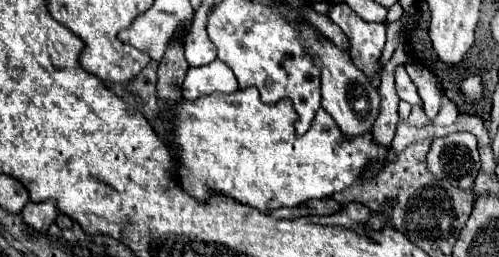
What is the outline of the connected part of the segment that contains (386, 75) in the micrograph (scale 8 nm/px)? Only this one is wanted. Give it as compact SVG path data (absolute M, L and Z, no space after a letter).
M400 46L400 48L396 48L394 56L382 66L382 72L380 72L378 94L380 94L382 102L380 102L380 114L372 126L372 136L376 138L376 142L380 146L386 146L386 148L390 148L390 142L394 138L394 130L398 124L400 98L394 90L394 72L396 72L396 66L404 66L408 60L410 60L410 56L406 52L406 46Z

